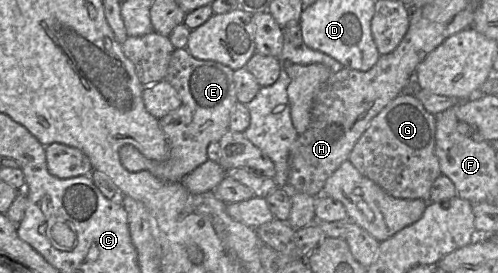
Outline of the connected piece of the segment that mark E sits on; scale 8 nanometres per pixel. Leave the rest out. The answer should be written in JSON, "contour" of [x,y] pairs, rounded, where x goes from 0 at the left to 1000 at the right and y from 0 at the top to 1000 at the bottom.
{"contour":[[[373,172],[347,183],[329,293],[343,308],[363,366],[359,396],[317,440],[337,527],[337,575],[327,590],[307,590],[295,582],[267,535],[251,531],[239,549],[239,582],[243,604],[259,630],[295,626],[321,663],[355,670],[365,667],[373,645],[418,586],[416,542],[420,527],[440,524],[444,502],[460,476],[460,436],[476,359],[468,256],[432,223],[394,216]]]}

